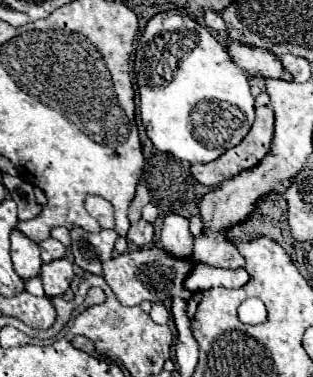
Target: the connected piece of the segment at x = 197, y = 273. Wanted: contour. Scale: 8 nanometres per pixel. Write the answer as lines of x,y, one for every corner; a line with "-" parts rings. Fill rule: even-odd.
195,261
193,269
187,273
183,287
191,293
211,289
211,287
227,287
237,289
247,283
247,271
245,269
219,269
205,263

